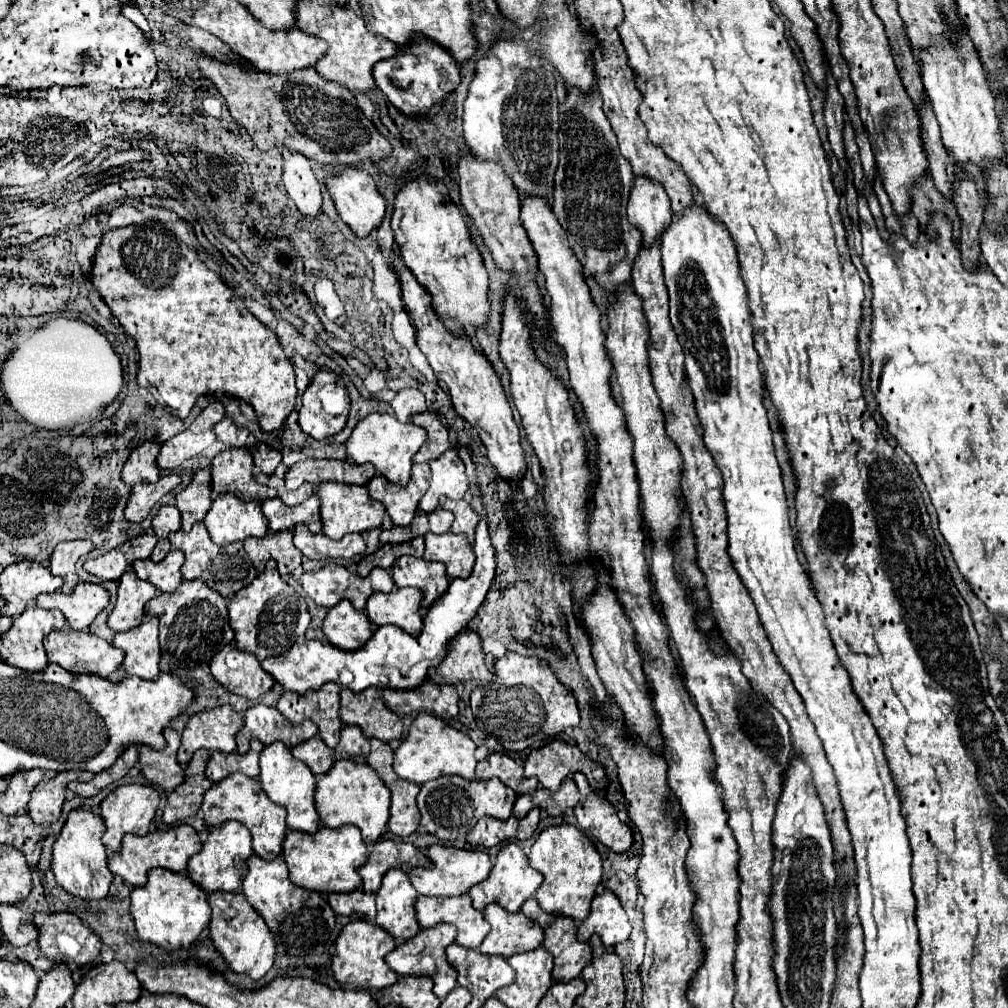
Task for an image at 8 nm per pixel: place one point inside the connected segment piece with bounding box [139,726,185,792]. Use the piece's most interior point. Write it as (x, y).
(161, 768)

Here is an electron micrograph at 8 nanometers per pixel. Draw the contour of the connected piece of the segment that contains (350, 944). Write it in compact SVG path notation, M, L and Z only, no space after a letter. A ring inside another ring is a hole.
M355 920L349 922L339 938L335 940L335 954L333 954L333 976L339 984L351 984L365 990L383 990L399 980L399 976L387 966L385 956L395 948L395 938L387 934L381 926Z

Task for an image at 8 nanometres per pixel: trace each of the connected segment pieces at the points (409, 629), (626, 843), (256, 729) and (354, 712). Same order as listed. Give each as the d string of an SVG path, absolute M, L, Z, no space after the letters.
M399 588L389 594L375 592L367 600L367 618L373 626L399 626L407 634L415 636L423 628L423 616L419 602L423 600L423 590Z
M593 798L575 806L579 826L613 852L625 852L633 844L633 830L623 824L607 798Z
M257 704L245 712L245 726L237 734L237 752L245 754L249 750L249 742L253 738L261 740L265 746L281 740L285 746L295 748L297 744L305 742L307 738L315 736L315 724L305 722L305 724L291 724L283 714L279 714L277 708L269 708L263 704Z
M377 688L363 692L341 690L341 720L347 726L359 726L367 738L379 738L383 742L399 740L403 734L401 718L387 710Z

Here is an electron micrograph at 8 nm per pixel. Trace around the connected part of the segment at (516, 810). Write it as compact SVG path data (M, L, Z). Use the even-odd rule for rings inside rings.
M519 796L515 806L513 806L513 816L523 818L531 808L533 808L533 798L531 796Z

